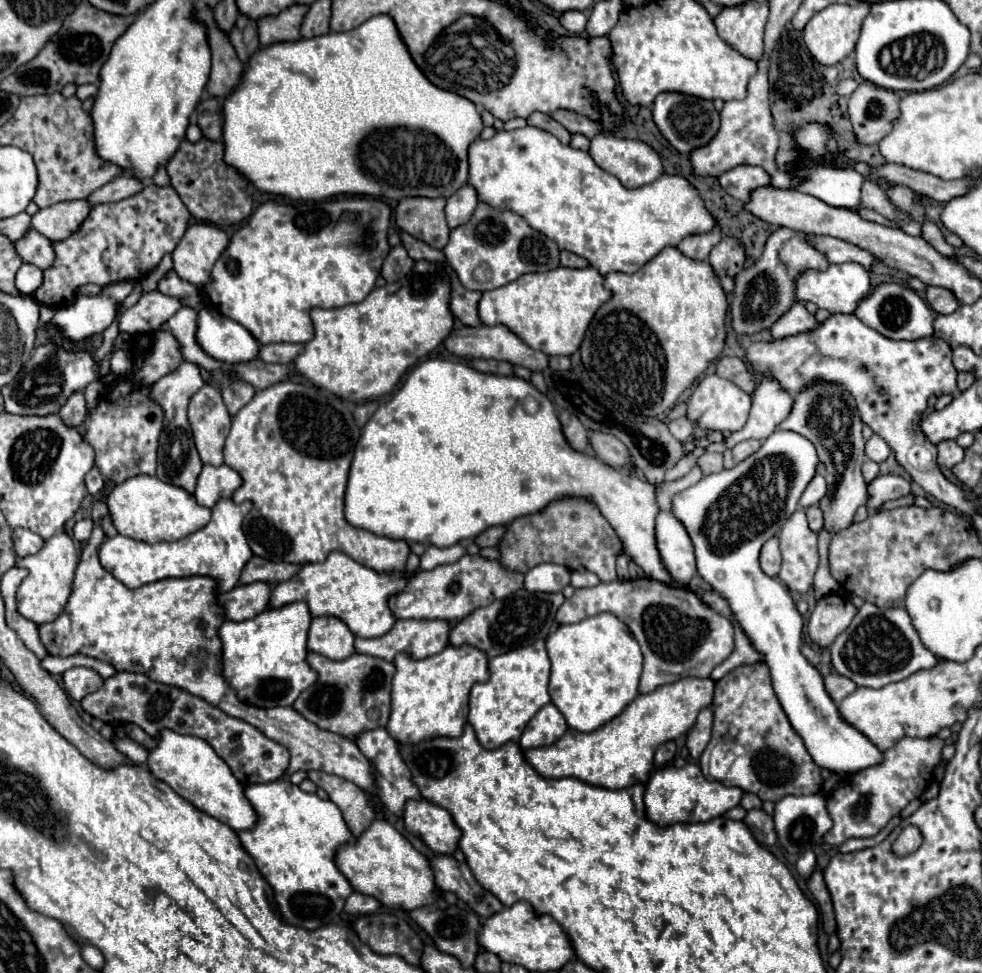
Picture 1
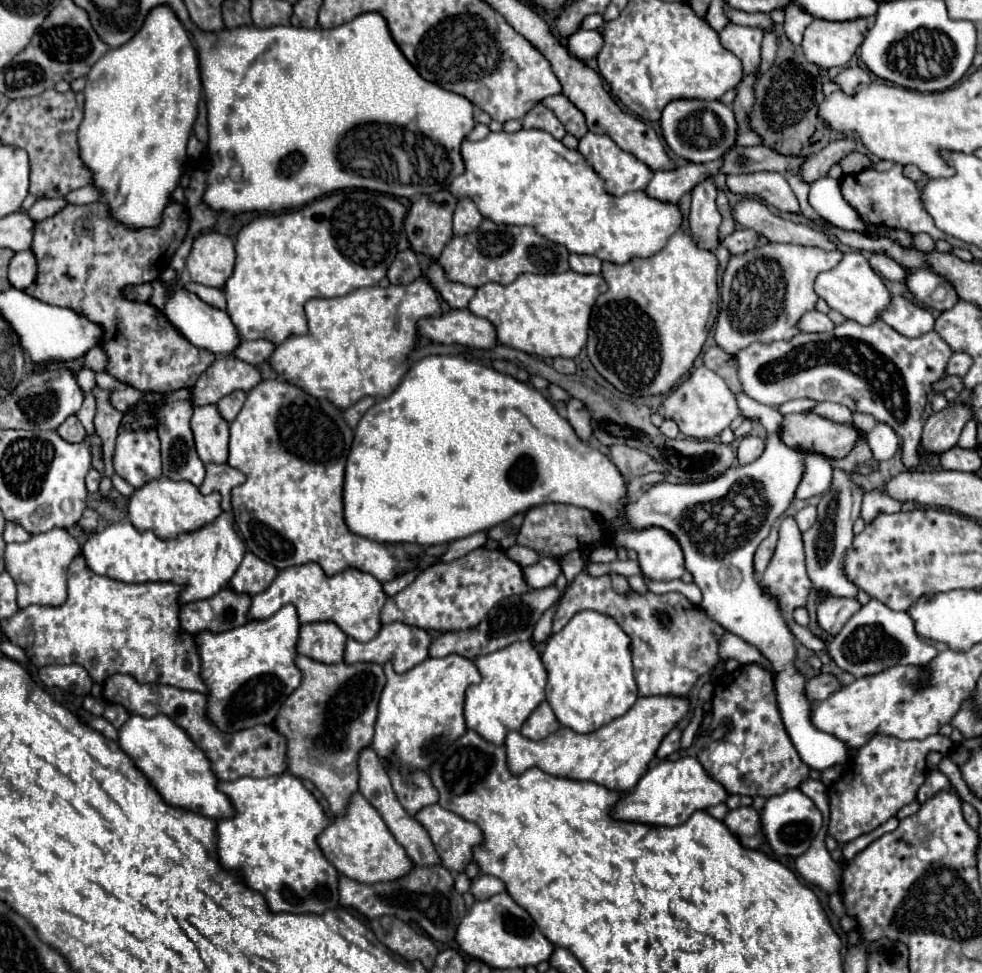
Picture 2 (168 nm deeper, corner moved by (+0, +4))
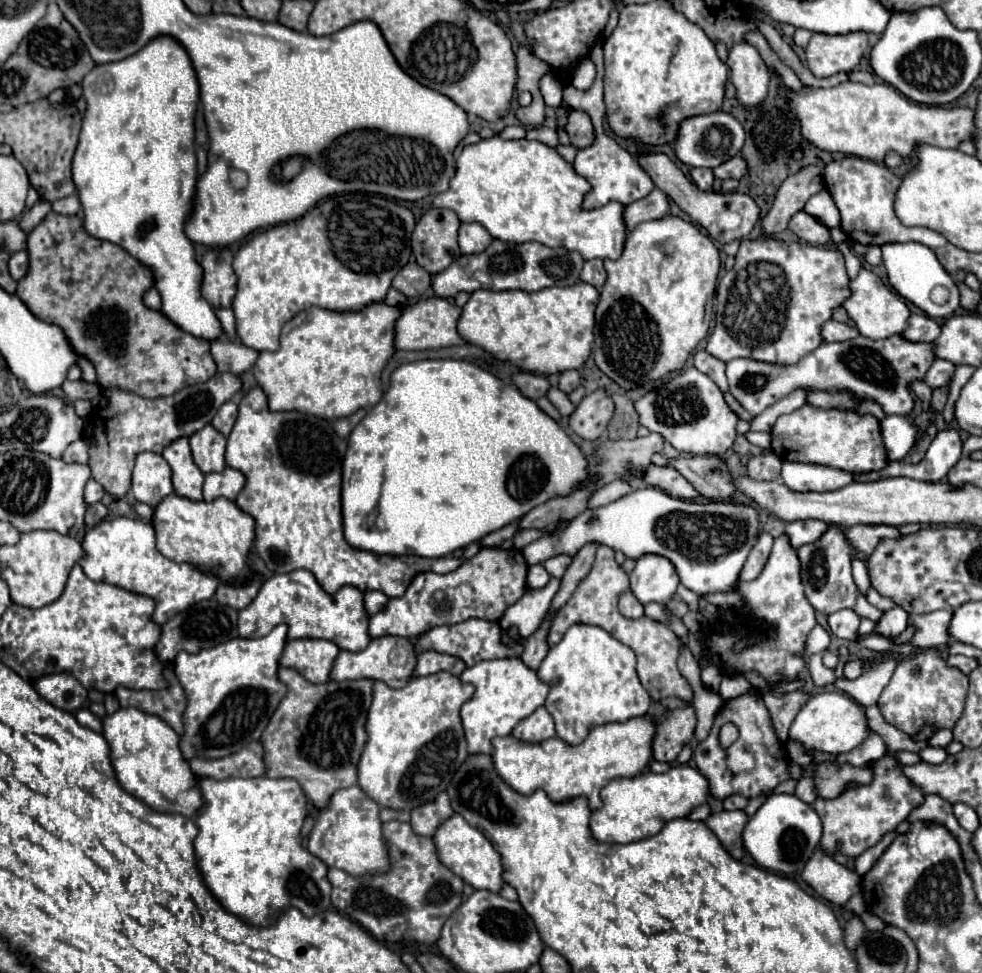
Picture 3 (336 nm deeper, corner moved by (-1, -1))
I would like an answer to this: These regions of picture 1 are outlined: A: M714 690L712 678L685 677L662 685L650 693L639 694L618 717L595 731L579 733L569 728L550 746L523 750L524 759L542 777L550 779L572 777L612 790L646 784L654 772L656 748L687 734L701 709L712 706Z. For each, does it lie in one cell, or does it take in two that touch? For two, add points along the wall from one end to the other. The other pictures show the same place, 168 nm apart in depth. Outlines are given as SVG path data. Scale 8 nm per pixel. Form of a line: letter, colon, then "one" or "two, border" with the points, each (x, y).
A: one

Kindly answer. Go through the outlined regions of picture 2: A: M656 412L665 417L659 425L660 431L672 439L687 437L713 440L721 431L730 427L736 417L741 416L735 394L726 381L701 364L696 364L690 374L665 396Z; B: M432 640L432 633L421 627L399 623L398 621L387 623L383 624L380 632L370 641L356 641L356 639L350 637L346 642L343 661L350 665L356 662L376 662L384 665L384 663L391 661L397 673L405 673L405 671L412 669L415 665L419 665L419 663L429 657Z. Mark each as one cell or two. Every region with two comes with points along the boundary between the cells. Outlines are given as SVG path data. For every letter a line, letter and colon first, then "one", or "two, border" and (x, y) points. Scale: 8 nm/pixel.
A: two, border (665, 419), (671, 418), (676, 423), (682, 436)
B: one

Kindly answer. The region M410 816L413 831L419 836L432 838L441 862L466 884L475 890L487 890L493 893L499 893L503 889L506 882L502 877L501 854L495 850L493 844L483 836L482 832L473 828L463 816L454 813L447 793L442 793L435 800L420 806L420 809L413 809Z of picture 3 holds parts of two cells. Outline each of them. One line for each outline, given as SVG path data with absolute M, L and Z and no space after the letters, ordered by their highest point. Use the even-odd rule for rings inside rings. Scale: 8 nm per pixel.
M442 793L435 800L420 806L420 809L413 809L410 823L417 835L432 838L439 826L451 818L453 813L449 795Z
M453 813L451 818L439 826L432 839L444 866L448 866L449 870L452 870L466 884L475 890L487 890L493 893L499 893L503 889L506 882L503 881L502 877L501 854L495 850L489 839L485 838L477 828L473 828L463 816Z

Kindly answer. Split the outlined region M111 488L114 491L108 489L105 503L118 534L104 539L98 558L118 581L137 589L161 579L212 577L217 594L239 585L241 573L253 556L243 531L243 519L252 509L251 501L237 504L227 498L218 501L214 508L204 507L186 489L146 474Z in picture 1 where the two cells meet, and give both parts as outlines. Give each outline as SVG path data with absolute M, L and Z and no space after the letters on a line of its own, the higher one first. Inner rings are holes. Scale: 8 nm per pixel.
M136 475L123 483L112 485L111 488L114 491L108 489L105 497L109 514L118 534L131 539L150 544L178 541L204 528L211 519L211 508L199 505L194 494L177 485L160 481L156 476Z
M232 498L222 499L211 508L211 519L204 528L173 542L150 544L121 534L105 538L98 549L100 564L131 589L161 579L204 576L216 581L217 594L227 593L239 585L241 573L253 556L243 531L243 519L251 509L251 501L237 504Z

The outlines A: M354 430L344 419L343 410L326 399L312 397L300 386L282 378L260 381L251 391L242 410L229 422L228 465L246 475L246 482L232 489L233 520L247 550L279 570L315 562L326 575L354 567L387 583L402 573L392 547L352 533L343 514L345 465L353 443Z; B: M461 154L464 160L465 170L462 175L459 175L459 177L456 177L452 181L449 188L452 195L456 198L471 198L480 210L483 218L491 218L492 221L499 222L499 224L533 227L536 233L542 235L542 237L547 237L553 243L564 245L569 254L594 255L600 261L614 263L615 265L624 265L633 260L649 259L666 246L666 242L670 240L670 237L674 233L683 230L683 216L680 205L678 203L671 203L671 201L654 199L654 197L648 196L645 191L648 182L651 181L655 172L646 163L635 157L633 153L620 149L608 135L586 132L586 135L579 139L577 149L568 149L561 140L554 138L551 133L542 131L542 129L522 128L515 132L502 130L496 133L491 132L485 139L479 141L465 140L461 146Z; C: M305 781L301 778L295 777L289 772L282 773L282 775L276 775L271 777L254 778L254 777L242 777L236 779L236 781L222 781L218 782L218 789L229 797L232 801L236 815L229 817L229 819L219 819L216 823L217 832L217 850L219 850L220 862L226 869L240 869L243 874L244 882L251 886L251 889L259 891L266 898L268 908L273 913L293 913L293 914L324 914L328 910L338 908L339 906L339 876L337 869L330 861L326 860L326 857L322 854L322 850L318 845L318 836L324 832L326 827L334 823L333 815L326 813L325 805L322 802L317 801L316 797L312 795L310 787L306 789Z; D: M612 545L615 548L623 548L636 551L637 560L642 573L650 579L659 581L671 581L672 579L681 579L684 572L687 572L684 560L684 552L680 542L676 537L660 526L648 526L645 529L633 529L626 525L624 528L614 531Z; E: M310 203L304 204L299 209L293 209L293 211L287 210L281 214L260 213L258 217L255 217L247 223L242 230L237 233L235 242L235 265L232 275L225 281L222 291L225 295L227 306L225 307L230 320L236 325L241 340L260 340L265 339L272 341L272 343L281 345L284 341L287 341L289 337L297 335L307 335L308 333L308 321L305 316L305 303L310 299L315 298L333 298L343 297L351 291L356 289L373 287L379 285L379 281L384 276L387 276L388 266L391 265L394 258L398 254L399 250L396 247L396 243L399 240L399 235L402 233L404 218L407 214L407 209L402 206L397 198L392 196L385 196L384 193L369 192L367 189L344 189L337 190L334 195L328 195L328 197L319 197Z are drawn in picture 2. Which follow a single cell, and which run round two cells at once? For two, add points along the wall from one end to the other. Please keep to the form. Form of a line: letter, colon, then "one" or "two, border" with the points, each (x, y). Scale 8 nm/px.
A: one
B: two, border (576, 150), (603, 180), (604, 187), (609, 192), (620, 195), (631, 190), (644, 190)
C: one
D: one
E: one

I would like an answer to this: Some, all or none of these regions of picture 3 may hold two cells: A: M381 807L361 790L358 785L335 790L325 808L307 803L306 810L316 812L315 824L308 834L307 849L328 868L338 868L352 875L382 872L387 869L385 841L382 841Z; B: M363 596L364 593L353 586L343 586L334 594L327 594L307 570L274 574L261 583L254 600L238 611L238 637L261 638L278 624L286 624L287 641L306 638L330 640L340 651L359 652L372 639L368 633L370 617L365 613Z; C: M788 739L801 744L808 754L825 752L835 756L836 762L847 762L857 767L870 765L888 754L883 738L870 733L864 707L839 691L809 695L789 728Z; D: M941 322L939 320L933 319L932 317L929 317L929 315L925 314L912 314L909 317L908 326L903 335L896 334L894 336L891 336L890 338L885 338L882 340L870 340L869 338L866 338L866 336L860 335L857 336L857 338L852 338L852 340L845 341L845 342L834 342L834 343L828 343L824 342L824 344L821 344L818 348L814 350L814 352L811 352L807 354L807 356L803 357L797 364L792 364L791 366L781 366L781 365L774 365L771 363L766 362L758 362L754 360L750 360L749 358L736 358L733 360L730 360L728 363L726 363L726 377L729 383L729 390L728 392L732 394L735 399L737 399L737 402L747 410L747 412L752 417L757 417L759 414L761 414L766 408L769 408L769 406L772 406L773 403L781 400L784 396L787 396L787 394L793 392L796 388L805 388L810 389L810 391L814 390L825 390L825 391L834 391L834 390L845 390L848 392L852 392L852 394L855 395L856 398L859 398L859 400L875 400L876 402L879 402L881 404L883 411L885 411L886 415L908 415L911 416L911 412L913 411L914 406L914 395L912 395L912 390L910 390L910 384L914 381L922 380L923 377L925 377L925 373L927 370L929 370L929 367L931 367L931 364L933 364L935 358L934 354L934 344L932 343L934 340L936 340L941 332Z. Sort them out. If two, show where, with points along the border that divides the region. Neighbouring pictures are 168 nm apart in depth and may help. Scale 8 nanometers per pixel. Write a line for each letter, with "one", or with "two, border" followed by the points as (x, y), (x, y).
A: one
B: one
C: two, border (870, 733), (857, 747), (845, 753), (839, 753), (836, 757)
D: two, border (901, 335), (910, 341), (931, 343)

